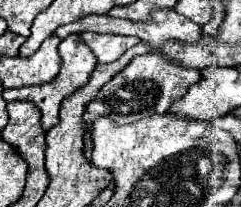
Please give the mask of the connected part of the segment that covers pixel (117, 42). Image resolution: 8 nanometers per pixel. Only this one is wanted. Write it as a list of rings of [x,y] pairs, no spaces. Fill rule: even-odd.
[[[84,33],[82,41],[94,51],[98,63],[112,63],[126,49],[136,45],[140,39],[132,35],[112,35],[112,33]]]

